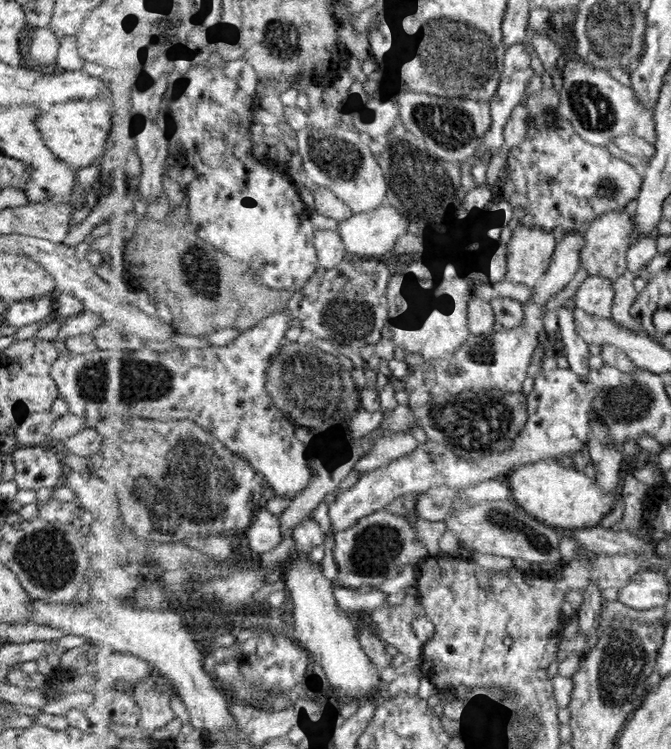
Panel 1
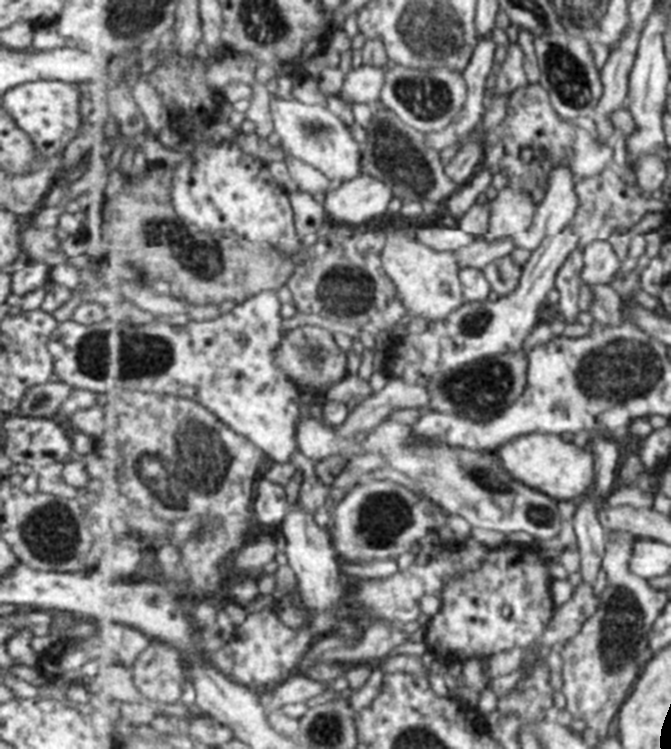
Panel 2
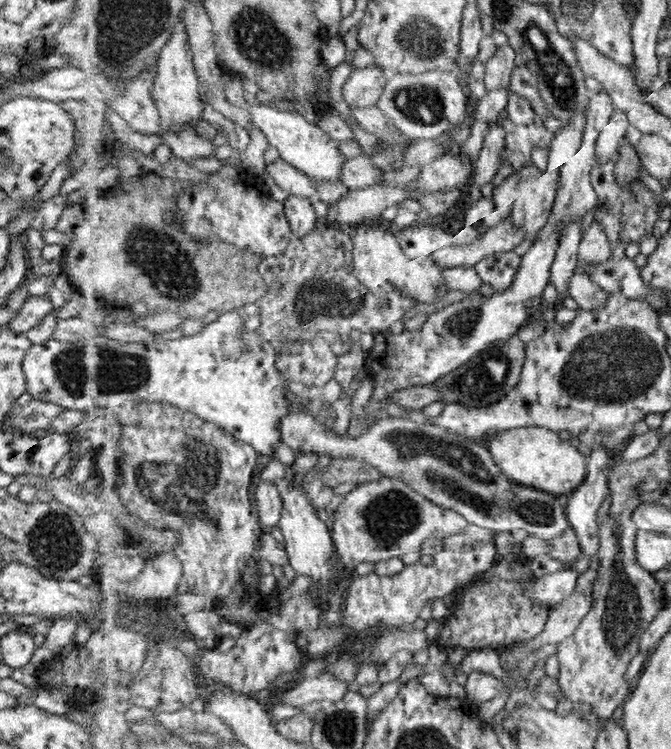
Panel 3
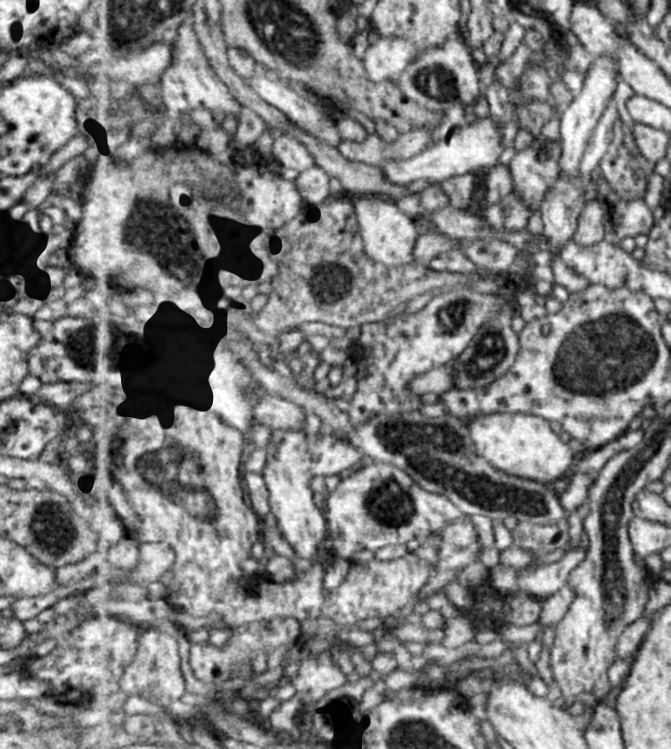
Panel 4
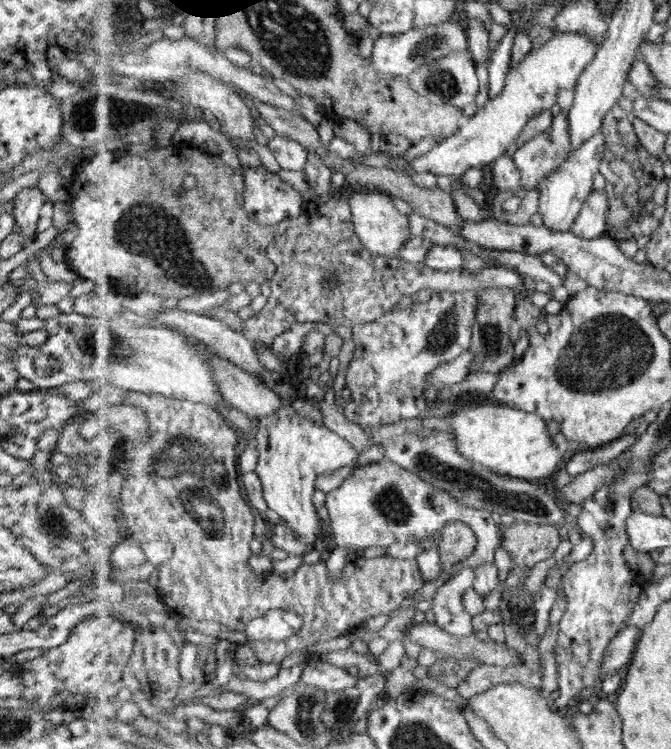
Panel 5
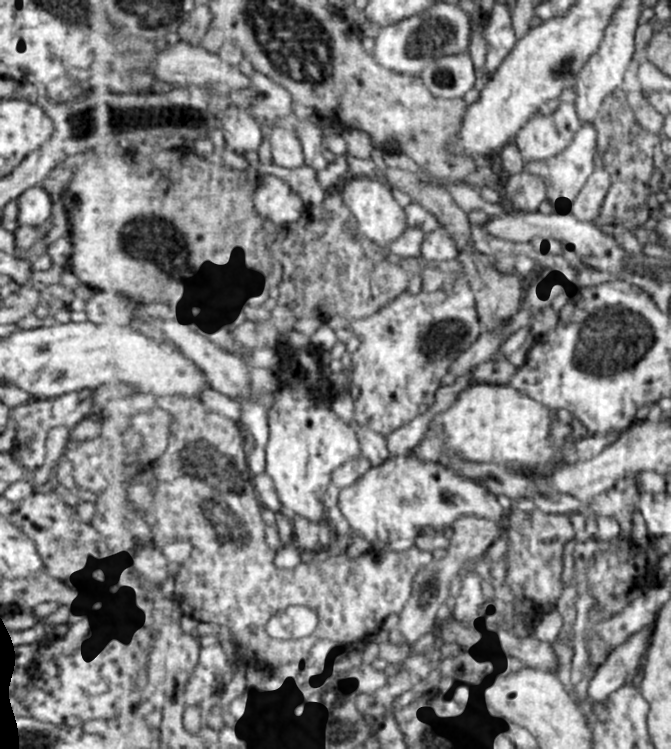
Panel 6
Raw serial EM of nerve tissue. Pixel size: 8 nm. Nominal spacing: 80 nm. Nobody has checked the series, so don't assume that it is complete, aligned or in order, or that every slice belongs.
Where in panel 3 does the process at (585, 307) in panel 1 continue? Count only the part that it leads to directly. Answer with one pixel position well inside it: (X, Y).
(595, 248)

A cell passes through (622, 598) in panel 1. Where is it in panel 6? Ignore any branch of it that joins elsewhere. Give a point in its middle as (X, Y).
(665, 514)

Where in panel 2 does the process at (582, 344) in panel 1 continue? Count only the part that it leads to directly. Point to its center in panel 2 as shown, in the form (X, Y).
(568, 282)

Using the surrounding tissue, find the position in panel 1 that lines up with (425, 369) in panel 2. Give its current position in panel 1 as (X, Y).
(425, 397)

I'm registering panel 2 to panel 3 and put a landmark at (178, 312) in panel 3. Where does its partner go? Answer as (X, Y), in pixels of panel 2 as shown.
(202, 296)

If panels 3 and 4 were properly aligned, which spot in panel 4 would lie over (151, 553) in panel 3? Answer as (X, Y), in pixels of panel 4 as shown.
(144, 542)

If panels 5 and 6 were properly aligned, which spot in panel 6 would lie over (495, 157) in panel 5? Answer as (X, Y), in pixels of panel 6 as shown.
(496, 148)

